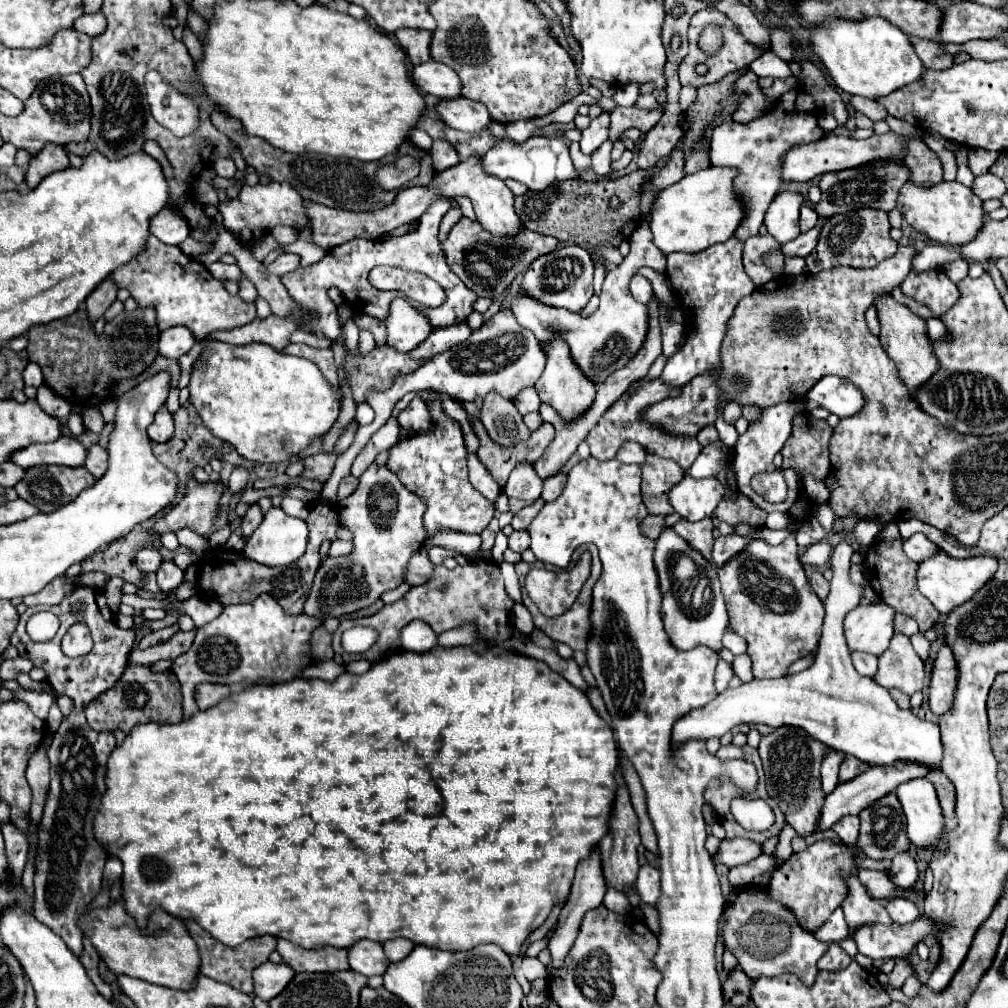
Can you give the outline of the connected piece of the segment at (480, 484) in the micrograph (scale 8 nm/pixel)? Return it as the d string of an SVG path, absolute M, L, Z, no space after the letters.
M468 454L468 470L470 470L470 484L484 494L490 502L494 502L500 494L500 486L494 482L490 472L480 464L476 454Z

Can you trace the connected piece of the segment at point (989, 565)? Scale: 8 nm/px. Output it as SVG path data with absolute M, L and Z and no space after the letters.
M944 550L934 552L934 556L928 556L926 560L918 562L918 572L916 572L916 580L918 580L918 590L936 606L938 612L948 614L952 608L956 608L958 604L966 602L972 598L972 594L976 590L980 590L996 572L998 562L990 556L978 556L978 558L950 558L950 554L946 554Z

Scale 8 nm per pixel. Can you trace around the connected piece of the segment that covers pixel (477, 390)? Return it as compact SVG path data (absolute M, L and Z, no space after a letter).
M510 308L498 310L488 322L484 322L480 328L476 328L466 342L462 342L446 352L440 352L438 356L432 356L430 360L424 360L416 370L412 370L408 374L398 374L394 378L394 384L388 390L370 392L368 404L376 412L376 418L370 424L360 426L354 436L354 444L342 456L338 456L332 476L326 480L324 490L320 492L320 498L328 504L338 504L340 480L350 474L350 466L352 466L354 458L358 456L358 452L366 446L370 436L392 416L396 402L404 394L432 388L442 394L448 394L456 402L470 402L476 398L486 398L490 392L496 392L496 394L504 396L506 400L514 400L520 394L520 390L536 384L536 380L540 378L540 374L544 370L544 362L546 362L544 348L538 342L538 338L534 336L534 332L522 328L516 322Z

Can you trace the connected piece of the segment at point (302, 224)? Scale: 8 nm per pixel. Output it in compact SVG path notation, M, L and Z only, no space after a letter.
M282 182L282 186L244 186L236 200L230 200L226 204L220 204L220 212L224 218L226 230L234 234L234 238L242 244L256 244L266 234L272 232L274 226L292 226L296 230L302 230L308 226L306 216L306 200L298 196L298 192Z

